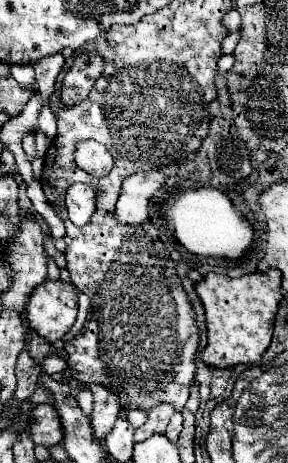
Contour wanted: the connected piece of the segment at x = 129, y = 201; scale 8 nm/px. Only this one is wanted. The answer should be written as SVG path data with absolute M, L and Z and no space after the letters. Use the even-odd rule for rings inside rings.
M162 171L134 173L122 183L122 191L116 203L114 219L122 225L140 225L148 219L148 201L152 193L164 183Z

